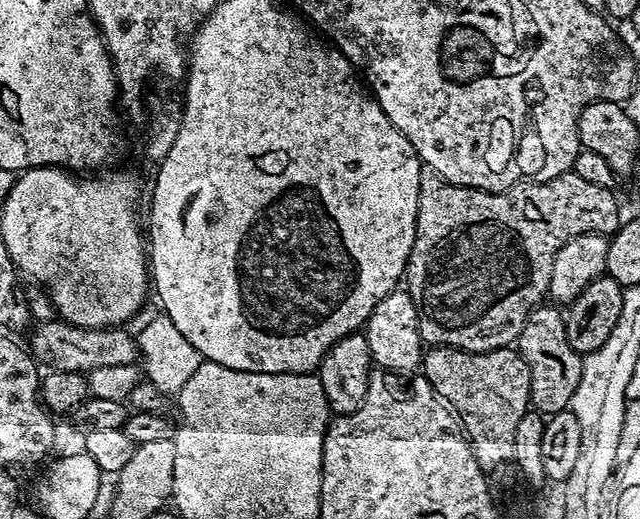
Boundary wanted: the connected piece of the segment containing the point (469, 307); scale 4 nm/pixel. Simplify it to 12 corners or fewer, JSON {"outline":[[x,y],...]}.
{"outline":[[420,170],[406,288],[428,347],[509,348],[554,255],[620,228],[571,171]]}

